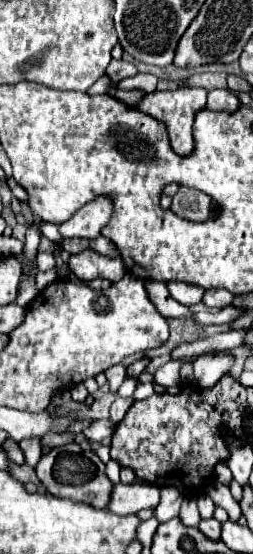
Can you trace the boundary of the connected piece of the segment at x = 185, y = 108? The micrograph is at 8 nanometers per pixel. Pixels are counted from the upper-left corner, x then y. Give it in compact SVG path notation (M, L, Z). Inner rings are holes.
M177 89L177 91L155 91L141 99L137 105L139 111L155 117L167 125L171 147L175 153L183 155L193 149L191 121L195 113L205 107L207 91L205 89Z

